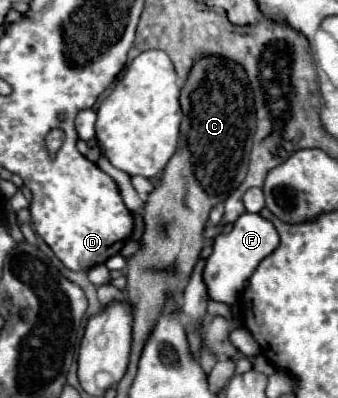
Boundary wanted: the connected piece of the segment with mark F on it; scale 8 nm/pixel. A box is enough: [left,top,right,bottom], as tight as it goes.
[202,214,278,304]

